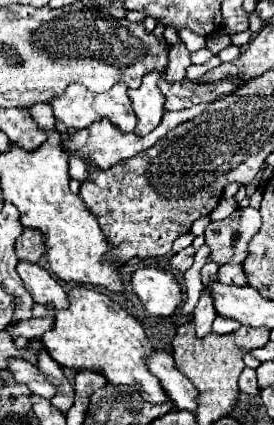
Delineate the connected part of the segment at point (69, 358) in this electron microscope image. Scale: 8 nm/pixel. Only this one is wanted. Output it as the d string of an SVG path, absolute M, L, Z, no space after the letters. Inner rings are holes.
M74 286L68 292L68 302L70 306L64 312L56 312L54 326L42 336L42 344L48 354L60 366L74 370L94 370L104 374L104 378L116 386L130 386L152 404L166 402L168 396L164 388L160 386L158 378L150 374L144 362L144 356L152 352L152 346L140 322L110 296L84 286Z

